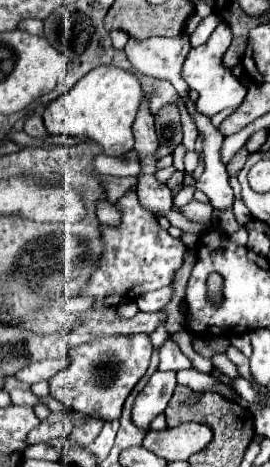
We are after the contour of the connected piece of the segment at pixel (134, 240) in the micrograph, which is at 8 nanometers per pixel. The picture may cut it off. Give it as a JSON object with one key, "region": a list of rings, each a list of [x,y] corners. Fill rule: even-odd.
{"region":[[[129,191],[125,197],[121,197],[117,201],[117,207],[121,209],[121,225],[101,225],[105,245],[103,259],[97,263],[97,269],[83,291],[83,295],[91,295],[97,299],[95,307],[129,303],[147,291],[169,285],[185,255],[185,245],[159,227],[157,217],[153,213],[147,213],[147,209],[139,205],[135,191]]]}

